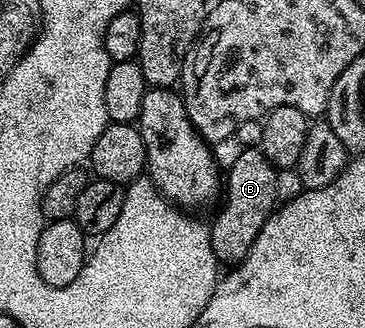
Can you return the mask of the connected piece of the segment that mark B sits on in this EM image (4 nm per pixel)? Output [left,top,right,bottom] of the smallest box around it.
[208,147,279,266]

